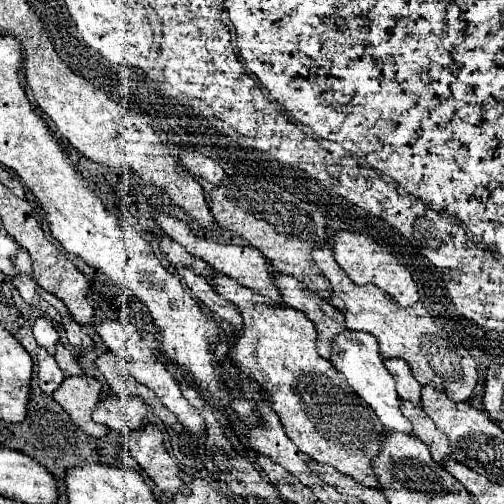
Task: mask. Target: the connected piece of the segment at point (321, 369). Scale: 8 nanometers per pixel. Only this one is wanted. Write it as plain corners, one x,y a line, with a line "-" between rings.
217,275
213,287
235,303
243,317
243,331
231,349
231,359
269,395
289,439
311,459
331,465
357,483
381,489
373,461
385,441
385,427
375,411
349,387
345,375
317,353
315,325
297,309
269,303
227,275

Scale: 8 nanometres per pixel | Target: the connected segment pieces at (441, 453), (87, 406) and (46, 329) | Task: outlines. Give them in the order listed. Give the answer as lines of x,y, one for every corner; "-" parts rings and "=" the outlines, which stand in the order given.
409,401
401,403
401,411
403,415
413,423
413,435
417,439
421,439
429,449
431,449
431,457
435,463
443,465
443,461
451,455
451,445
447,435
443,435
435,423
425,415
421,405
413,405
=
65,377
53,399
69,413
69,417
91,437
105,437
107,427
91,419
101,401
101,383
93,377
=
37,319
35,321
35,325
33,325
33,337
35,337
35,341
41,345
41,347
45,347
47,351
49,351
49,355
55,355
55,345
57,345
57,341
59,341
59,333
57,333
57,329
53,327
53,323
51,321
47,321
47,319

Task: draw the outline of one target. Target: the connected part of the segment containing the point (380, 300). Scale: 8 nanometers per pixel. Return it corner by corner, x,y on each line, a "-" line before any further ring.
319,247
313,249
313,261
319,265
319,269
331,277
331,303
333,307
337,307
339,311
345,313
345,325
351,331
367,331
371,335
377,337
379,341
379,349
381,355
385,359
389,357
401,357
407,363
415,361
415,347
445,347
445,345
453,345
449,343
449,335
437,327
437,323
433,321
433,317
427,313
425,305
421,301
417,301
413,307
399,307
385,291
381,291
375,285
353,285
353,281
341,271
341,267
335,263
333,259
333,251
331,247

